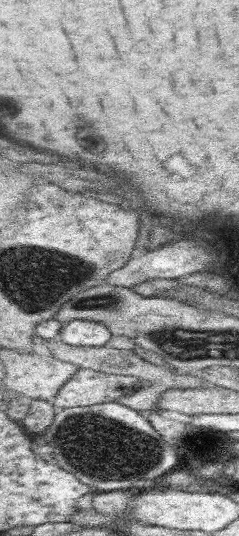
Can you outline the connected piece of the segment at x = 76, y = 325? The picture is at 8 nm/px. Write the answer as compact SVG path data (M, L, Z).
M86 320L64 323L59 335L63 345L84 347L104 347L113 337L110 328L103 323Z

